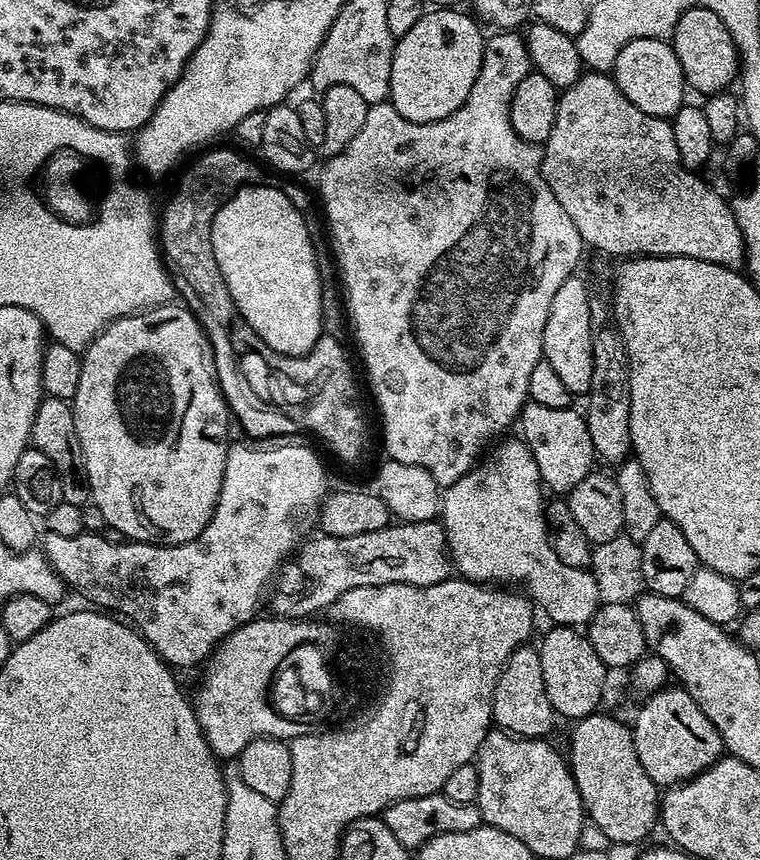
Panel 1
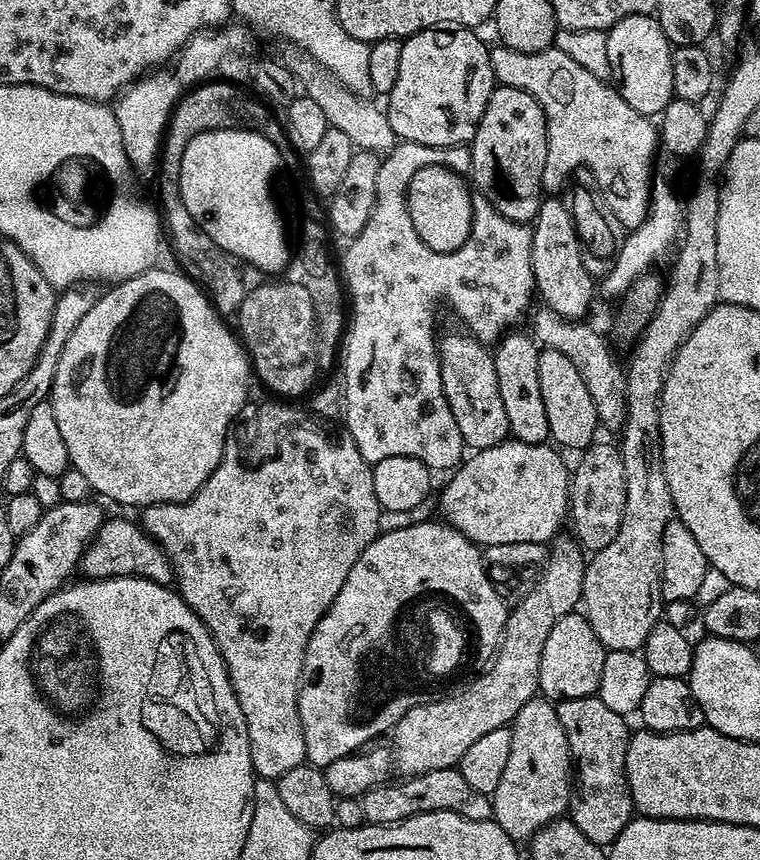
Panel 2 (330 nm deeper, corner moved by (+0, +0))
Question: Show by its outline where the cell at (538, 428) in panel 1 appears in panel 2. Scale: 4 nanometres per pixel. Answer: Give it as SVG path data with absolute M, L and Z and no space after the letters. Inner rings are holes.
M512 330L495 345L494 370L498 374L498 390L502 393L502 407L506 410L508 431L515 439L531 444L542 444L549 439L546 405L542 403L542 390L538 387L538 354L540 348L527 331Z

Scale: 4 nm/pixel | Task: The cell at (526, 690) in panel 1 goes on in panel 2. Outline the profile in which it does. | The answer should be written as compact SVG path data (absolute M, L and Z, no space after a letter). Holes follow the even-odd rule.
M537 694L533 696L522 710L512 719L510 725L510 754L506 761L506 770L502 779L498 781L498 790L492 792L492 819L511 840L517 842L531 841L538 830L542 830L552 820L561 819L569 811L568 798L574 787L574 773L572 770L572 755L570 746L566 742L566 730L562 730L562 722L558 722L556 704Z

